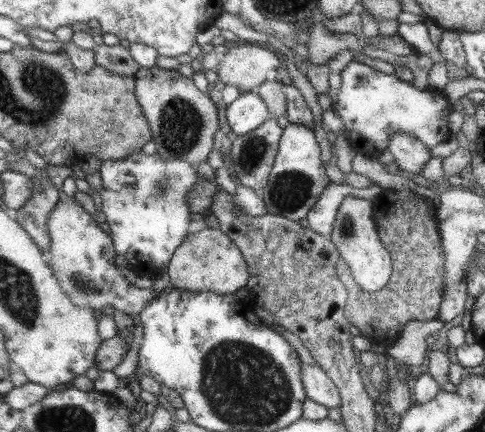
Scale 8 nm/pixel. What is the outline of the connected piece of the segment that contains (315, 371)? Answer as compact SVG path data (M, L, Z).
M301 364L301 378L305 383L305 390L311 400L325 408L337 408L341 404L341 397L333 381L319 365Z

